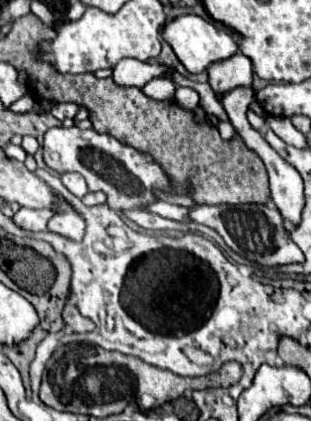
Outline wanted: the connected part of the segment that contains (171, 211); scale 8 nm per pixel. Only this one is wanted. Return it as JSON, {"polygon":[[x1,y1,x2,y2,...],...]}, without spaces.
{"polygon":[[153,201,151,205,147,205,147,209,151,209,153,213,167,217,167,219,175,219,175,221,185,221,189,215,187,207,179,207,179,205,171,205,171,203,163,203,163,201]]}

